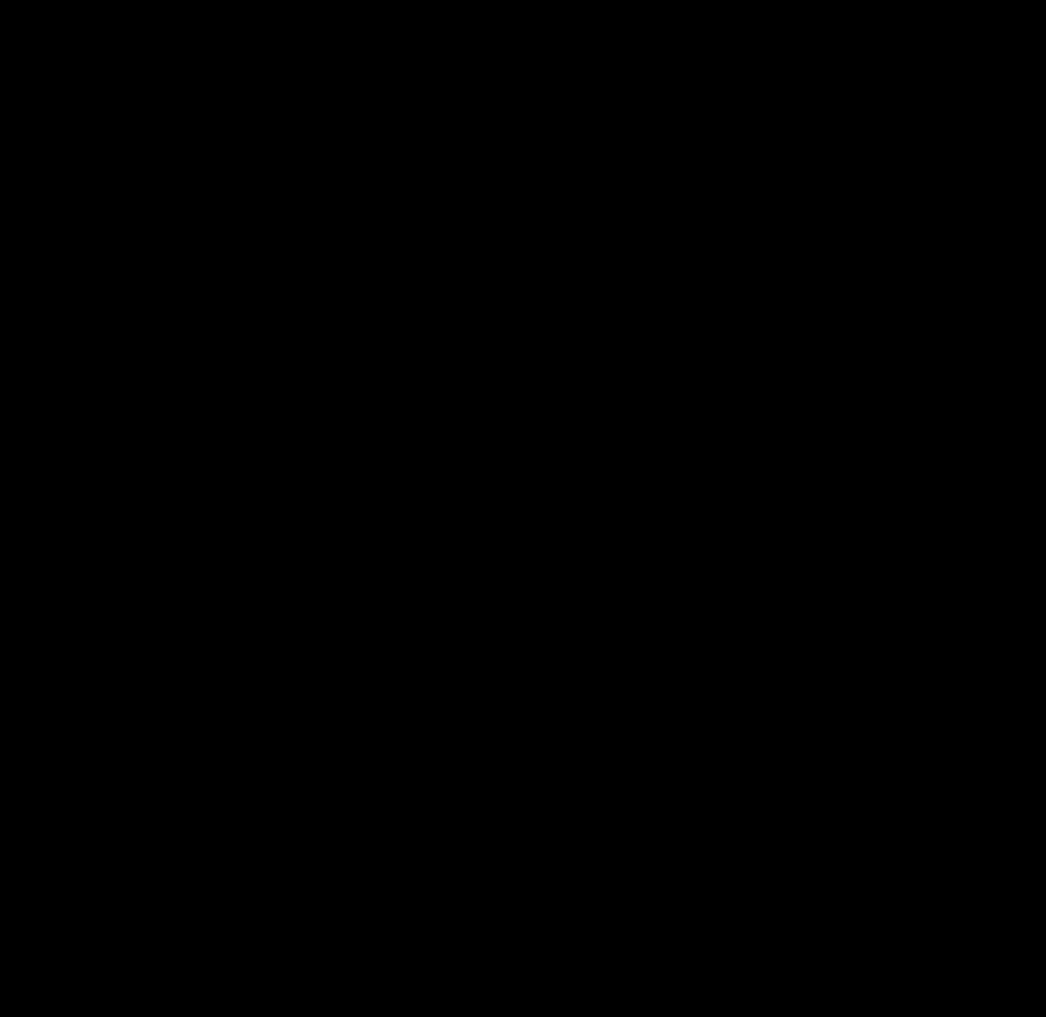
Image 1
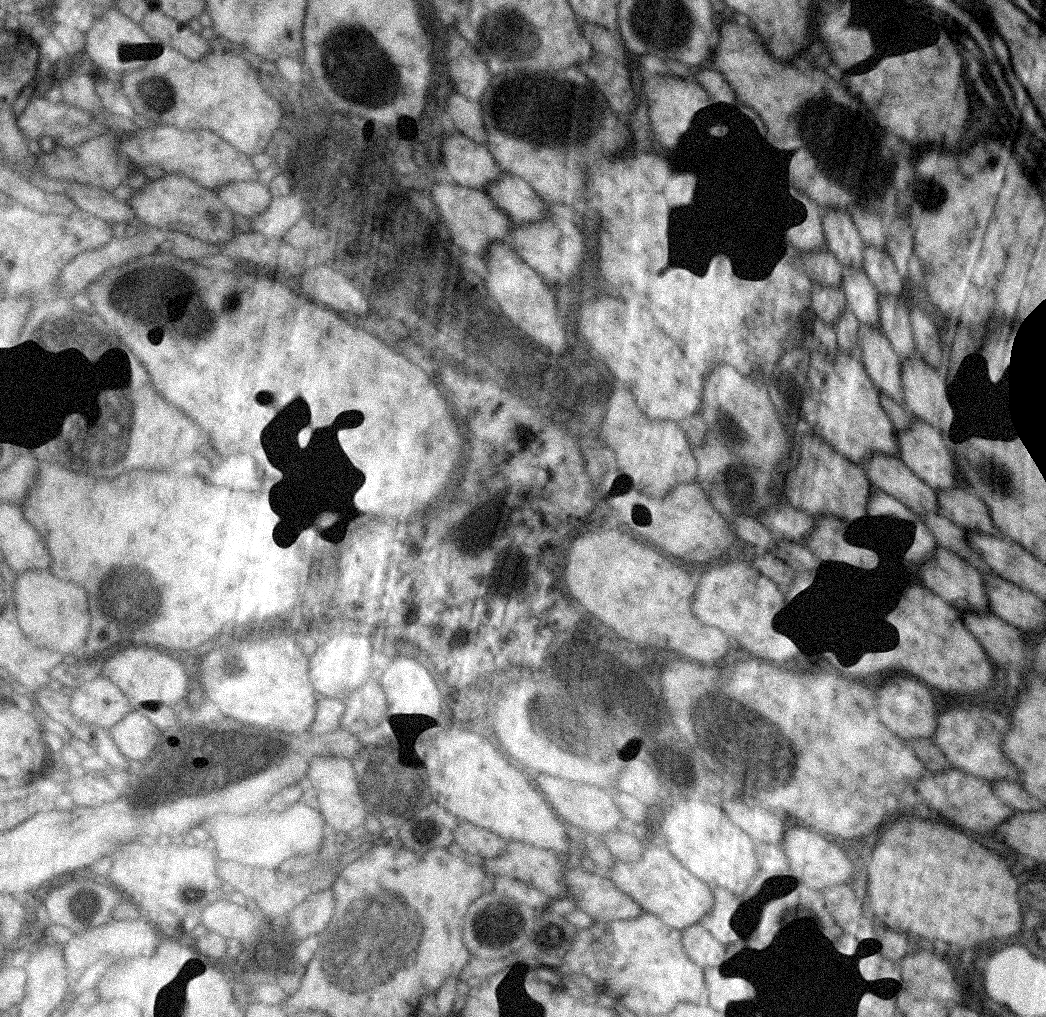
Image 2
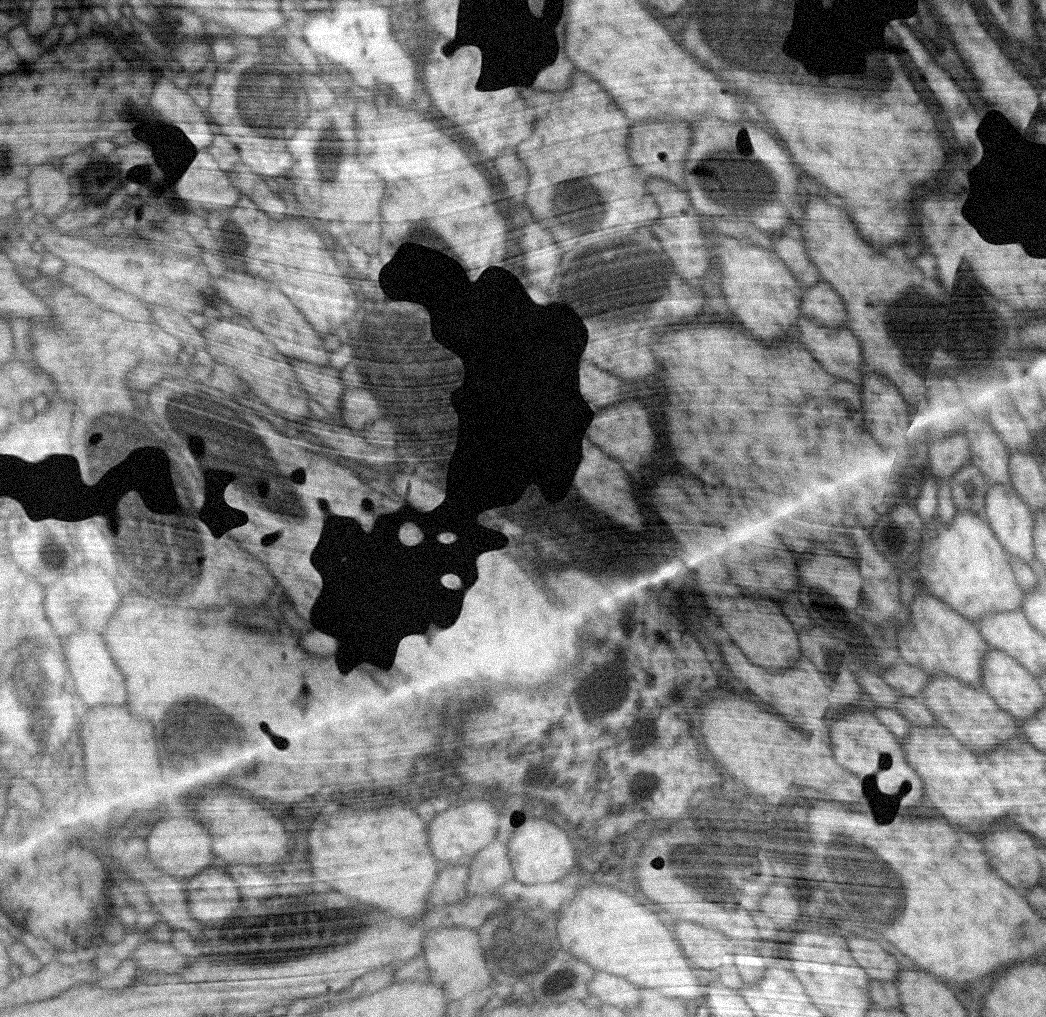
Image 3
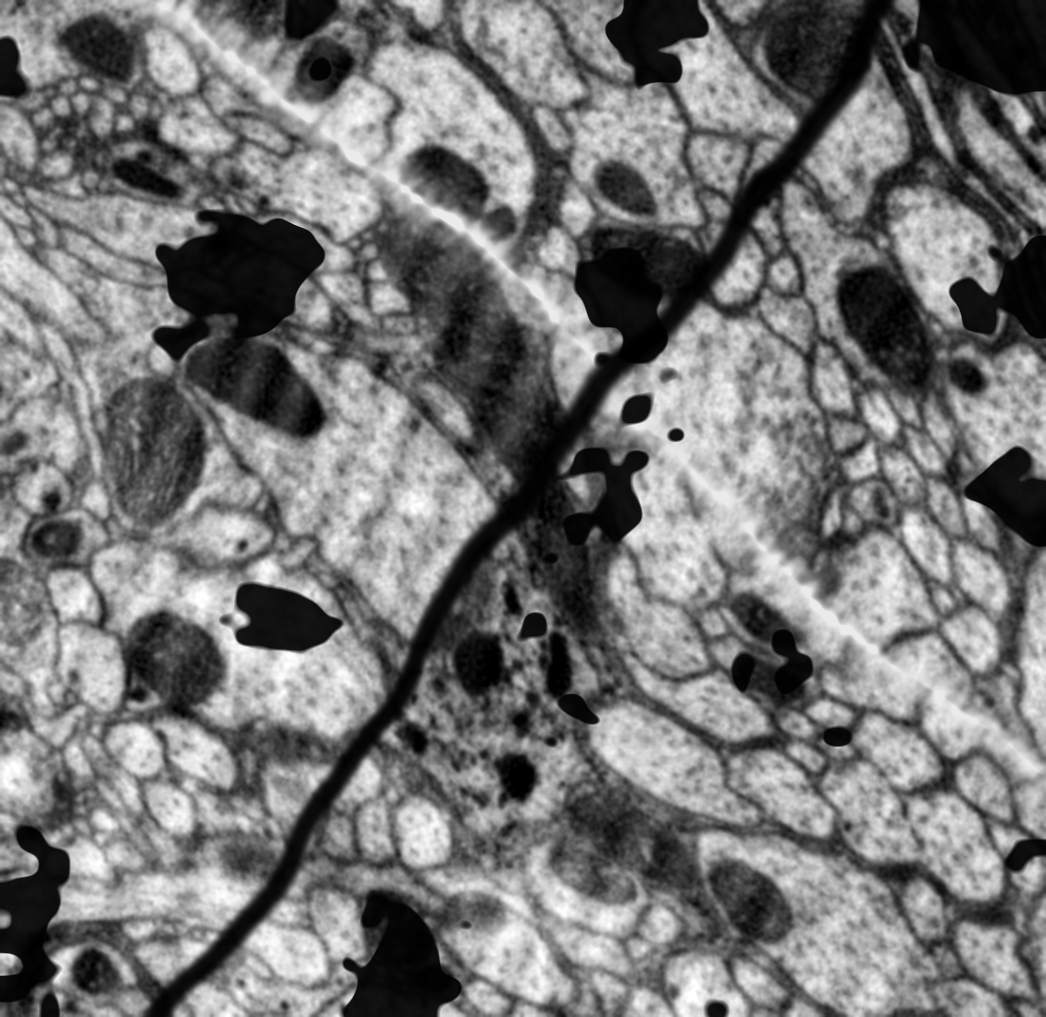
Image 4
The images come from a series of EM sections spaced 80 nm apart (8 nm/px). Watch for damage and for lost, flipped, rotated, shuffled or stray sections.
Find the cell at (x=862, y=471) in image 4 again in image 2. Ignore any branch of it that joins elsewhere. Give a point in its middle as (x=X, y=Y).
(x=829, y=305)

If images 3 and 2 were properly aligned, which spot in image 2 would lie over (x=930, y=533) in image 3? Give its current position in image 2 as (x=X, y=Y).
(x=821, y=386)

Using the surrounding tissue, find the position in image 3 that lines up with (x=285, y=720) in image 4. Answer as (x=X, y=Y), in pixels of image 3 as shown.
(x=347, y=786)

